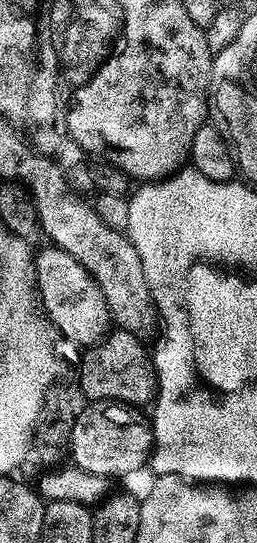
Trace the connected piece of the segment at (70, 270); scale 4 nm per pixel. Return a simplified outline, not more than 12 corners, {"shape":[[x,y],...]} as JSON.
{"shape":[[65,250],[34,253],[50,323],[90,346],[112,331],[101,286]]}

